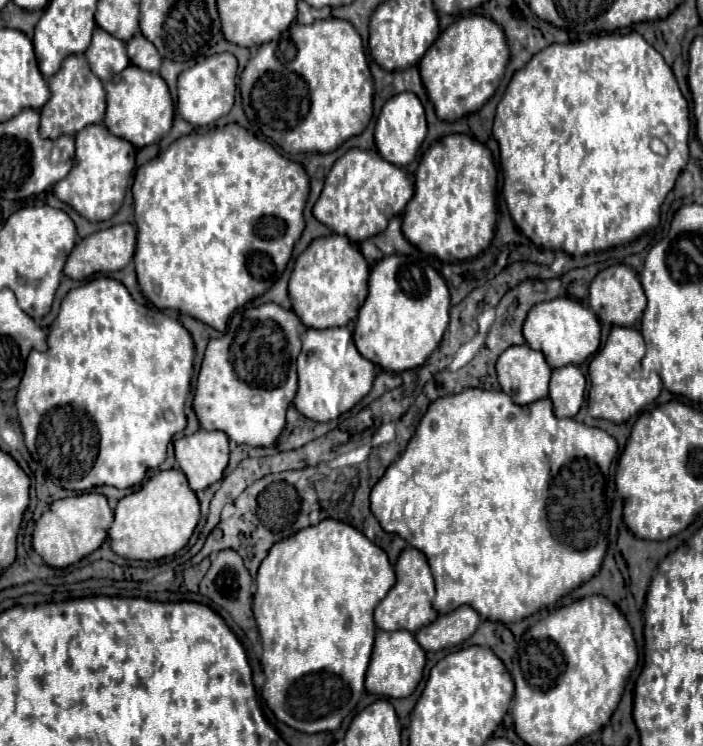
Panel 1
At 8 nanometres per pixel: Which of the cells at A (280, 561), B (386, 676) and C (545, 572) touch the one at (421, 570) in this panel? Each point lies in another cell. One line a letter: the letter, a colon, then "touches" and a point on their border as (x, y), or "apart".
A: touches (384, 597)
B: touches (396, 630)
C: touches (430, 573)

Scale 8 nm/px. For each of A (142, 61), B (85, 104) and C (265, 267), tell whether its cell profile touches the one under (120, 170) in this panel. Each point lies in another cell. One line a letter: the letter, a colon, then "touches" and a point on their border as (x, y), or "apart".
A: apart
B: touches (88, 125)
C: touches (132, 178)

